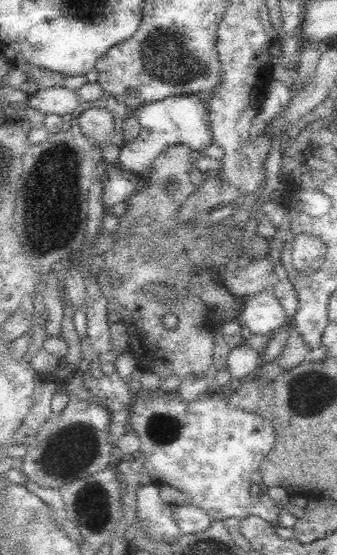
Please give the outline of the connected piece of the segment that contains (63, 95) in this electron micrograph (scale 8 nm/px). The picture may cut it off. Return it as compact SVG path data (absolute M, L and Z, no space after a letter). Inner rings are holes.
M59 85L33 91L33 94L28 96L26 106L22 105L20 109L31 107L45 115L63 117L67 114L72 115L80 104L81 100L76 91Z

